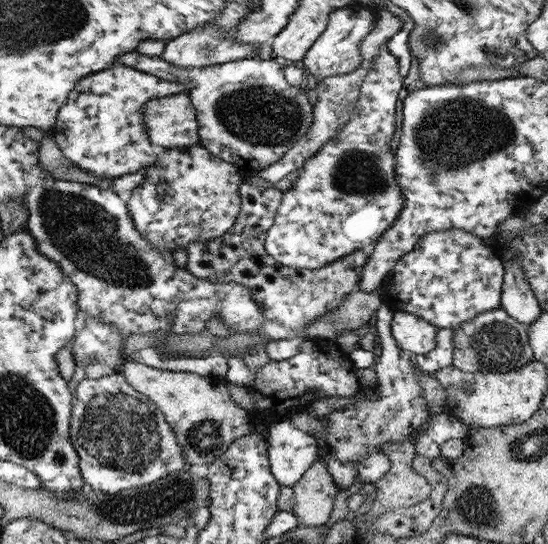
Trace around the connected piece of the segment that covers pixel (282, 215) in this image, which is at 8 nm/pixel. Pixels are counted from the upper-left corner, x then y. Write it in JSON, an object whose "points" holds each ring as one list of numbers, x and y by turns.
{"points":[[383,44,380,54,374,59,372,66,369,68,368,74,364,78,360,96,355,104,355,109,351,112,351,119,343,126,343,129,333,138,331,143,334,144,336,150,320,150,312,158,309,158,305,165,302,166,303,172,300,173,298,180,290,190,283,193,283,200,279,203,279,207,275,216,275,223,268,229,267,238,265,240,265,249,270,256,274,257,281,265,290,268,307,268,316,270,326,267,327,264,334,263,335,260,342,259,343,256,350,255,351,252,359,250,368,250,380,240,398,220,405,206,405,196,397,183,396,174,394,174,394,154,390,152,390,140,396,132,396,100,398,100,398,92,402,88,402,78,400,78,399,59,390,51,387,44]]}

